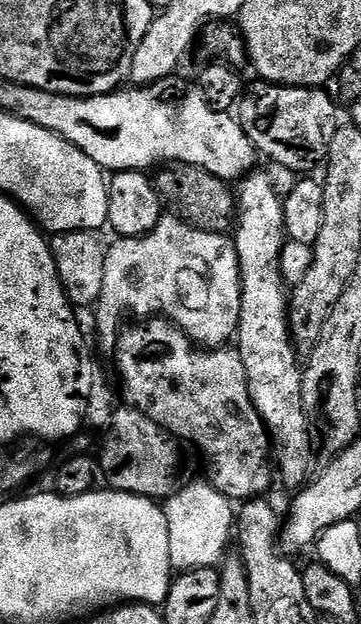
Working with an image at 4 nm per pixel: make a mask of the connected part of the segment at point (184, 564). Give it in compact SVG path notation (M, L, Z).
M201 480L201 482L191 483L190 486L182 485L177 493L172 494L164 503L163 509L167 516L167 532L169 533L169 543L171 544L171 564L173 565L174 571L184 572L186 570L198 570L204 566L212 566L214 568L220 567L221 563L224 562L227 557L227 551L225 551L225 549L228 548L229 542L231 546L231 539L235 534L235 506L231 499L220 494L214 486L209 485L208 481Z

